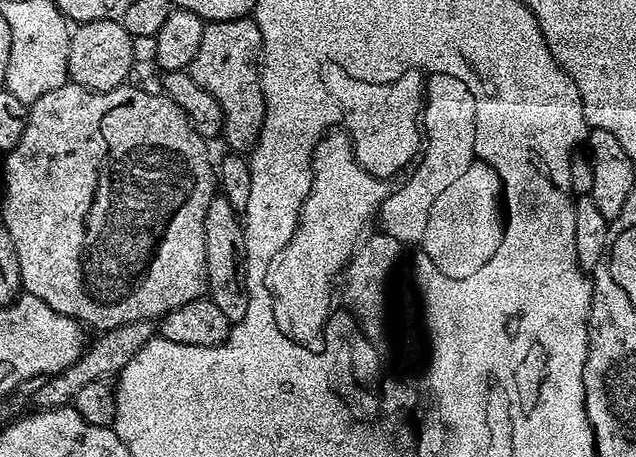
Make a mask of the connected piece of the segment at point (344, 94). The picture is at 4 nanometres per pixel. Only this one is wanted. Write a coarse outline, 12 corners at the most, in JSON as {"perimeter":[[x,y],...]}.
{"perimeter":[[324,62],[354,155],[386,175],[414,151],[420,70],[382,85]]}

